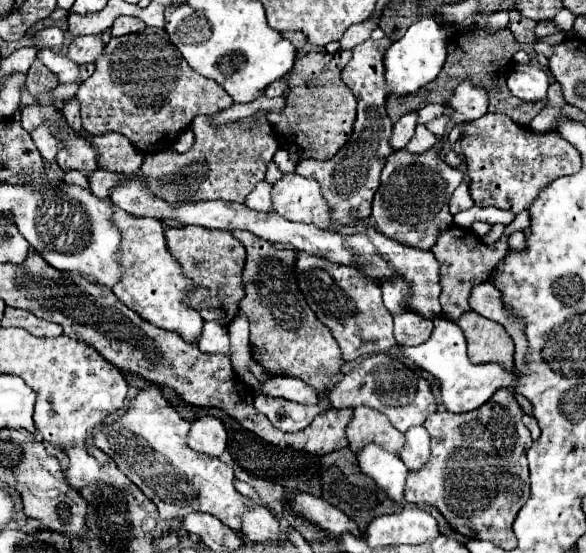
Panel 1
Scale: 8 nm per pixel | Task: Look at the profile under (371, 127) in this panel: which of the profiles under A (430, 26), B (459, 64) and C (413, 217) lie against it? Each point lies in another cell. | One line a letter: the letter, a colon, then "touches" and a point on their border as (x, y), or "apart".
A: touches (384, 69)
B: touches (386, 111)
C: touches (379, 183)

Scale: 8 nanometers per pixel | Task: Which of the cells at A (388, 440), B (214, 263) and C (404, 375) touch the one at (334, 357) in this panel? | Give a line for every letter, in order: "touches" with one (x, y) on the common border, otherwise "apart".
A: apart
B: touches (243, 265)
C: touches (331, 386)

